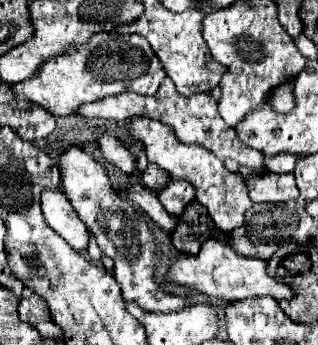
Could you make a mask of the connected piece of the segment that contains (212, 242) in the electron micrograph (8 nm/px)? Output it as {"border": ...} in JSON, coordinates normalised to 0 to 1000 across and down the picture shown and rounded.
{"border":[[[657,690],[619,742],[569,742],[544,759],[531,783],[531,806],[569,829],[619,835],[626,846],[682,864],[682,870],[764,870],[789,858],[852,858],[865,870],[909,870],[909,858],[928,858],[928,841],[903,823],[871,817],[840,788],[840,759],[814,748],[770,748],[752,742],[717,701],[695,701],[676,690]]]}

